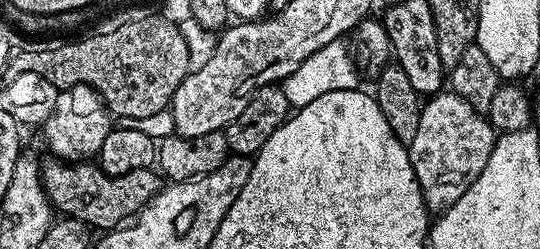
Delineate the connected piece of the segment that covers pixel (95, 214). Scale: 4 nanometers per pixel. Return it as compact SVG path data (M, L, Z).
M61 159L44 162L39 176L49 204L66 218L83 221L94 230L116 229L140 213L141 208L163 188L163 177L156 168L127 171L122 177L107 175L93 163L66 163Z

